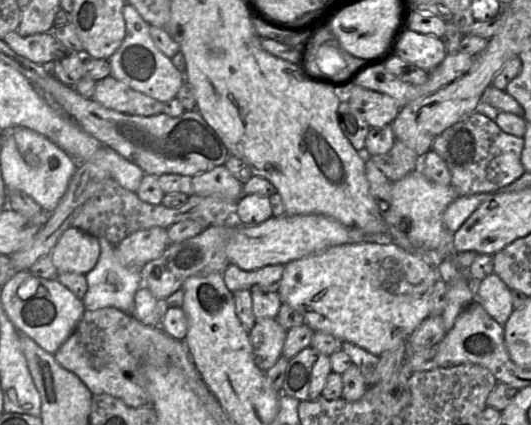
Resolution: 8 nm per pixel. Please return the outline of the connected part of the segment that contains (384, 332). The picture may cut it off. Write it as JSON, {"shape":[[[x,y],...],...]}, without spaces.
{"shape":[[[361,242],[333,246],[290,261],[284,267],[277,292],[281,302],[300,312],[304,323],[313,331],[330,334],[341,342],[353,343],[380,356],[406,343],[416,328],[430,316],[431,293],[437,279],[439,277],[434,267],[396,244]]]}

